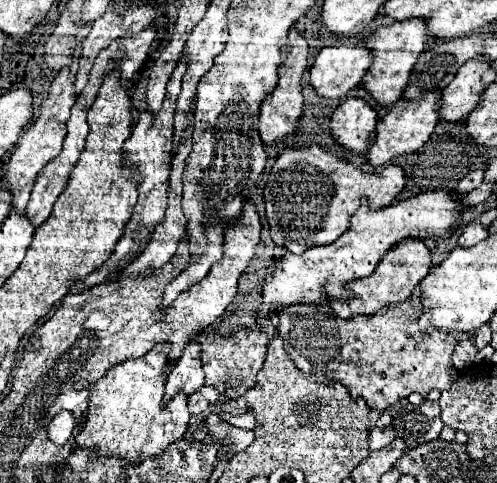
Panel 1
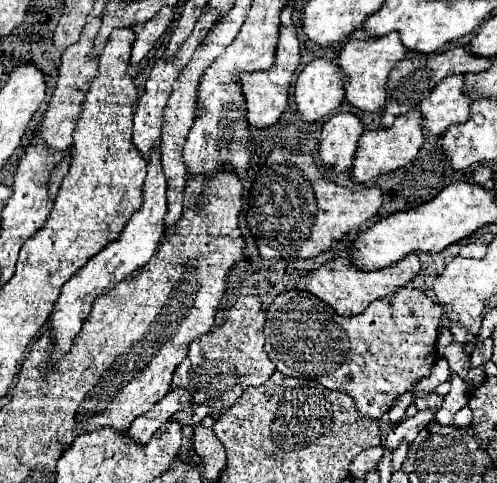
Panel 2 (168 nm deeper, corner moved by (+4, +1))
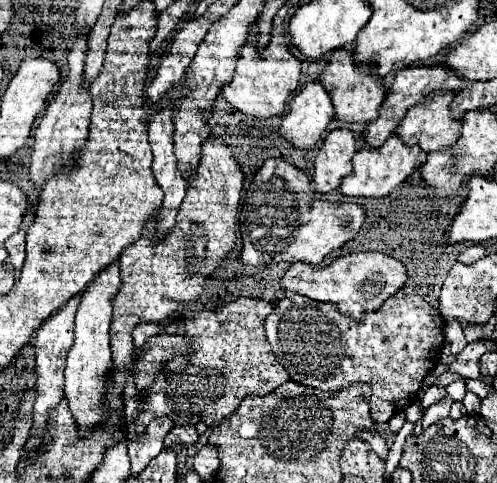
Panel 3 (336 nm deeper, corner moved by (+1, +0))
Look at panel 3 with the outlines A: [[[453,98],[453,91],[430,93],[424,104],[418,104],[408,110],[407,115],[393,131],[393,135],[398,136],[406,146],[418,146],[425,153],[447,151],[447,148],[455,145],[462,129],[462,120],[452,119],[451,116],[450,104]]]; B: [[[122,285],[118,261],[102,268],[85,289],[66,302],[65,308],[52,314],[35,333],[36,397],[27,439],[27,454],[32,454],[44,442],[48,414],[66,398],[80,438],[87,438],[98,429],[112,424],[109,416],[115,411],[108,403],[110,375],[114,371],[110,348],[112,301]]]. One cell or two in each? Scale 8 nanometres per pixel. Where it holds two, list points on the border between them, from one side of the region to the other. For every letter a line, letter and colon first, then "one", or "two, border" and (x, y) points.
A: one
B: two, border (80, 293), (72, 327), (73, 341), (66, 353), (63, 370), (63, 392), (65, 397)

